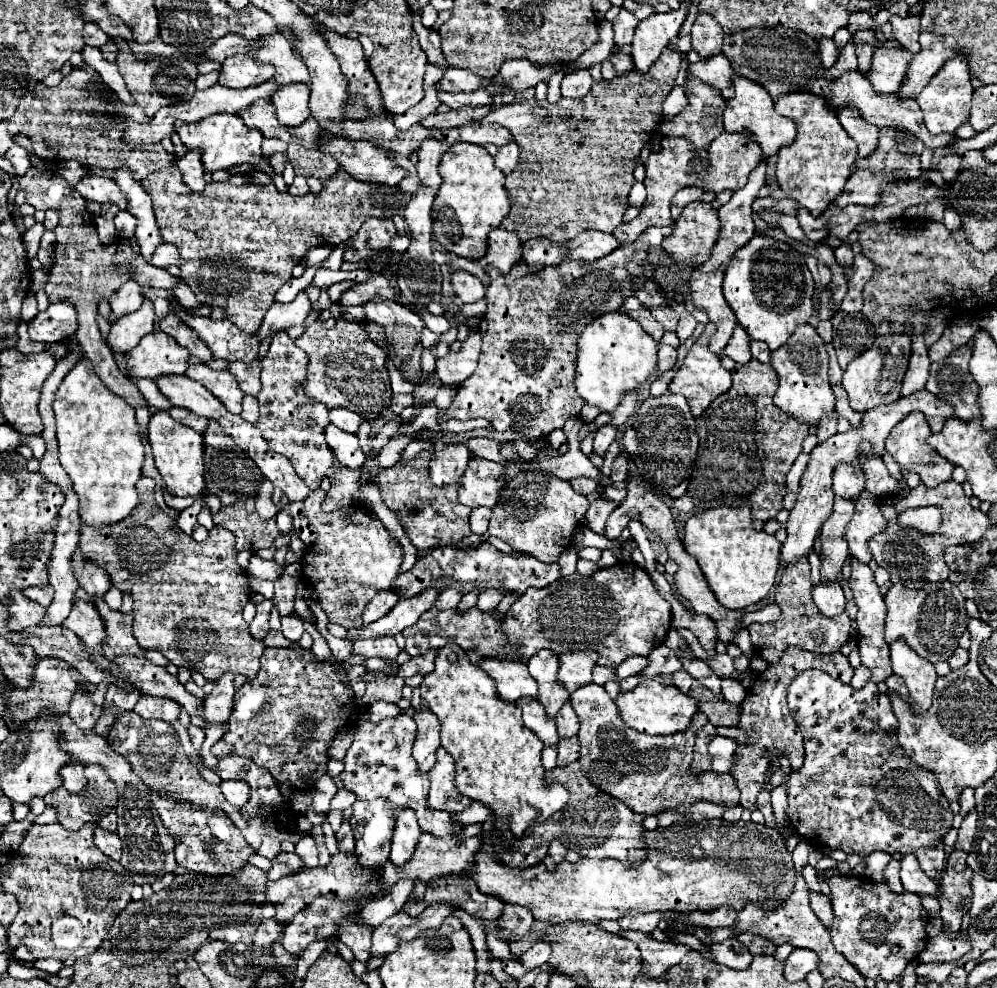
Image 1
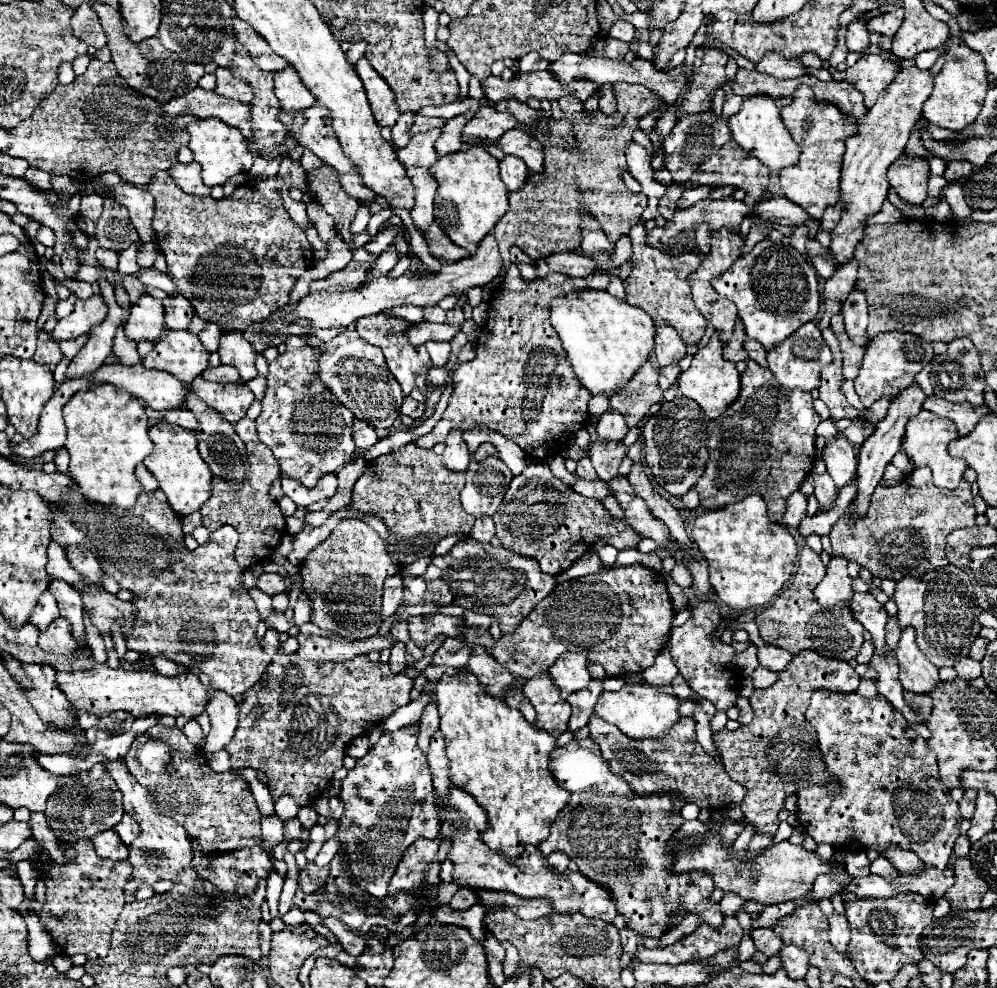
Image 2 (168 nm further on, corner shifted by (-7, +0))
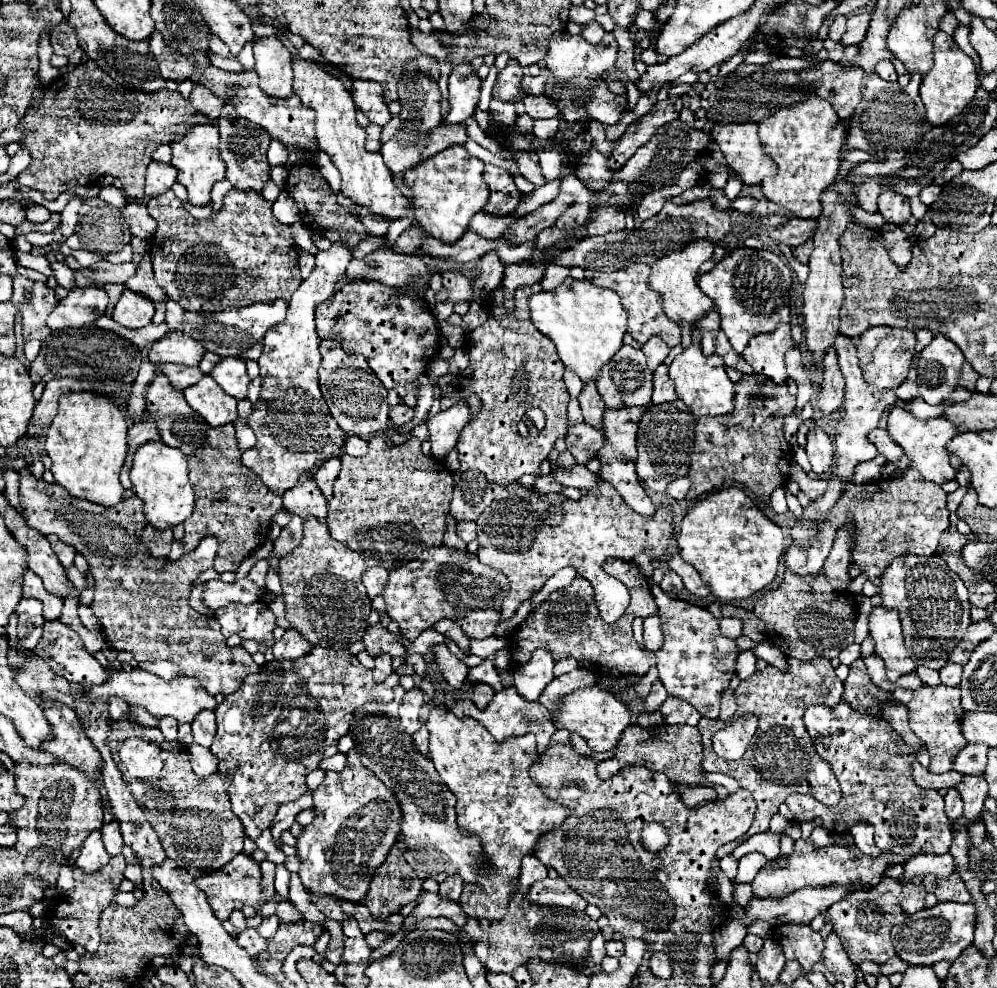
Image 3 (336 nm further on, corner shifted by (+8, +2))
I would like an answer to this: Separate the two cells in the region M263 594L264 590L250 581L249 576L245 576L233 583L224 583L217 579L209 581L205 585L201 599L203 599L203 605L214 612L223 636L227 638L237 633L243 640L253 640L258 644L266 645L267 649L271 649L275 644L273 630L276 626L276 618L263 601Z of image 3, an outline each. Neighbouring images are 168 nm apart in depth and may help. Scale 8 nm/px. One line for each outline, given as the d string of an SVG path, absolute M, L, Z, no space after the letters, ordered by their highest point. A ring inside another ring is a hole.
M249 576L235 580L233 583L224 583L213 579L205 585L201 599L203 605L212 612L228 603L236 602L242 605L250 605L255 601L263 600L264 590L250 581Z
M263 600L250 605L228 603L216 609L214 617L220 623L221 632L226 638L237 633L241 639L262 643L267 649L271 649L275 644L273 637L276 626L275 614Z

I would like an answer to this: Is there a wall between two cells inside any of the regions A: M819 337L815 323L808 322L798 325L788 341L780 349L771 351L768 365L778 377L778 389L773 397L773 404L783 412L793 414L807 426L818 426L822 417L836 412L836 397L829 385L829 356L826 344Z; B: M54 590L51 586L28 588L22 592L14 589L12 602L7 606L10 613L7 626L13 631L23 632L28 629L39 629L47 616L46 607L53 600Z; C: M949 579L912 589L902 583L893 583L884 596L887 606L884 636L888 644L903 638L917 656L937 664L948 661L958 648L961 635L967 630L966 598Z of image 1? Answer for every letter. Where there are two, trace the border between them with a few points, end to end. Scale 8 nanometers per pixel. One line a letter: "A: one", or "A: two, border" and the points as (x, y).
A: one
B: two, border (22, 591), (30, 600), (41, 604), (45, 608)
C: one

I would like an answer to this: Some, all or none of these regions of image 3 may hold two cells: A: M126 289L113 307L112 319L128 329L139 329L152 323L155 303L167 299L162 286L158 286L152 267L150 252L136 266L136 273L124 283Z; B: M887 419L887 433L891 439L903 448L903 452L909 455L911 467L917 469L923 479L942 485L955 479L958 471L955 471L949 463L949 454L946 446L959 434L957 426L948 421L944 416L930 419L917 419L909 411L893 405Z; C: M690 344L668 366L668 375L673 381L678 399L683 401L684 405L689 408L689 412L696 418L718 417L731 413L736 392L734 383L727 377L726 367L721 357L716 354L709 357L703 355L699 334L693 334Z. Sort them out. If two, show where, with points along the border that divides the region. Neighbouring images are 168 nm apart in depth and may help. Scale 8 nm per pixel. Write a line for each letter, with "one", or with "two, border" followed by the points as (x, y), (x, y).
A: two, border (126, 288), (142, 293), (153, 304)
B: one
C: one

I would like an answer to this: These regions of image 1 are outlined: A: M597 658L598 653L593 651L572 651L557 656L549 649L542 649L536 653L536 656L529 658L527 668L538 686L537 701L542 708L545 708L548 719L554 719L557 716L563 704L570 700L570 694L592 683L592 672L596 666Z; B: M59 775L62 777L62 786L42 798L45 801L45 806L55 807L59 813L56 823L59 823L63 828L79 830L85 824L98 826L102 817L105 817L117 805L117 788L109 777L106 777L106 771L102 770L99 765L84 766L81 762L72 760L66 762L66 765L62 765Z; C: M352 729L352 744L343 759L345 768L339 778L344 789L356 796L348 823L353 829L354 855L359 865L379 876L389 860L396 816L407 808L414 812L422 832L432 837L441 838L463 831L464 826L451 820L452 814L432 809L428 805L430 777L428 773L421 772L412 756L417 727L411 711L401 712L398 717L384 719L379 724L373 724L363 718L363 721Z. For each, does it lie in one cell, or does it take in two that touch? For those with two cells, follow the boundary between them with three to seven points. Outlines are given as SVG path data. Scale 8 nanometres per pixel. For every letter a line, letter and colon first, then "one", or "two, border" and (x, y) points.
A: two, border (559, 656), (555, 677), (569, 694)
B: two, border (84, 766), (85, 784), (79, 790), (69, 792), (61, 786)
C: one

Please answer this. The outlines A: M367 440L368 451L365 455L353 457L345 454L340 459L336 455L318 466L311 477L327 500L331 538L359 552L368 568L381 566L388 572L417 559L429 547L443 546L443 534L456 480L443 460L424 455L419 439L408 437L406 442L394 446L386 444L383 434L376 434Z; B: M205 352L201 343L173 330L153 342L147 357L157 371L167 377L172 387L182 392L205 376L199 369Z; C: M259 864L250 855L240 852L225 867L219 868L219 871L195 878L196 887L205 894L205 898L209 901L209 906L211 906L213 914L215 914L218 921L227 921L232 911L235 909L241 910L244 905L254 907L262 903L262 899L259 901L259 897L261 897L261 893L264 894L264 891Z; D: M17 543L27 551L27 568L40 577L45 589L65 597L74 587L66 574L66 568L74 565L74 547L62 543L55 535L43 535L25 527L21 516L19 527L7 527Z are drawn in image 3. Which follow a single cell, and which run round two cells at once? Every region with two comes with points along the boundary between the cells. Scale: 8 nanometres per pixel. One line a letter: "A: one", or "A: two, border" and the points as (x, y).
A: two, border (340, 459), (339, 472), (334, 481), (331, 496), (327, 500)
B: two, border (156, 366), (159, 363), (167, 362), (198, 366)
C: one
D: two, border (46, 535), (49, 547), (58, 562), (65, 568)

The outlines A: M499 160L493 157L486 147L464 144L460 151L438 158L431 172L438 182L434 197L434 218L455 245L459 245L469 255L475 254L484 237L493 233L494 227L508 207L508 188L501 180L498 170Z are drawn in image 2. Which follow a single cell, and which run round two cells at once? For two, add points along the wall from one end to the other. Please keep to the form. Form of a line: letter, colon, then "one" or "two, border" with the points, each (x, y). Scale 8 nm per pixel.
A: one

